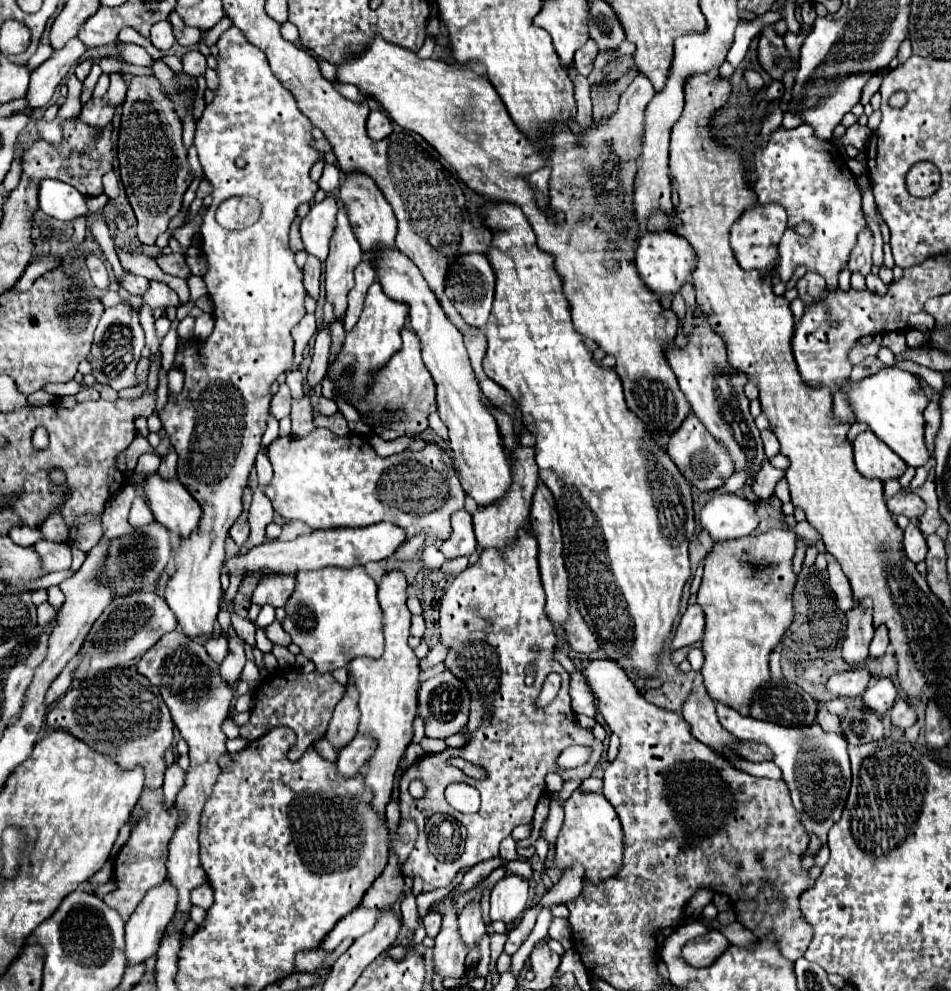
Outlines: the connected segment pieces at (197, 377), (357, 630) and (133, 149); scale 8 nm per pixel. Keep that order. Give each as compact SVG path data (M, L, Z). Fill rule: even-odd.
M235 25L219 37L217 49L219 87L213 101L207 103L195 131L197 155L205 179L213 185L213 201L207 207L201 223L201 249L207 259L207 273L203 275L203 281L213 299L215 329L205 341L193 341L193 351L197 359L189 359L189 343L185 351L177 349L173 365L185 373L185 385L183 391L175 399L169 399L165 409L159 413L159 419L169 433L169 441L179 455L177 479L197 499L197 503L201 503L203 509L201 529L197 529L193 537L181 539L181 545L175 551L175 573L169 577L165 589L167 605L175 613L179 629L191 639L205 639L207 635L213 635L219 601L223 597L223 589L219 583L221 561L225 561L223 543L235 517L243 511L241 493L253 469L255 455L261 449L261 437L267 425L271 401L269 387L281 373L285 373L293 365L291 329L305 315L305 289L303 273L297 267L295 255L289 247L289 225L297 217L297 207L301 203L313 201L313 195L319 187L309 179L309 169L325 157L313 147L313 123L301 113L293 93L271 73L265 53L259 47L251 45L245 33L241 33L241 29L237 29ZM237 157L245 159L247 165L237 167ZM233 195L249 195L261 203L261 217L255 225L243 231L223 229L215 221L217 207Z
M363 567L301 571L295 579L295 591L285 605L287 617L283 629L301 653L315 663L319 673L345 667L355 657L381 657L383 613L377 601L377 585Z
M149 75L133 77L123 103L121 129L117 141L119 173L125 185L129 203L137 217L137 237L145 245L155 245L155 239L167 231L171 217L181 209L183 193L191 179L187 151L181 143L183 125L177 121L169 99L163 97L161 85Z

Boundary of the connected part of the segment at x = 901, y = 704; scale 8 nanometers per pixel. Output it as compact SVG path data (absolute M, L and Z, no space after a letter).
M897 699L897 701L895 701L895 705L893 705L891 711L889 711L889 717L891 717L891 723L893 723L895 727L901 727L901 729L907 729L907 727L911 727L911 725L917 721L915 711L913 711L911 705L909 705L907 701L903 701L903 699Z

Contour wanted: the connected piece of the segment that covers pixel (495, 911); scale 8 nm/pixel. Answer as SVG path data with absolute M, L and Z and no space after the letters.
M509 875L497 881L491 891L491 921L515 925L527 907L529 883L521 875Z

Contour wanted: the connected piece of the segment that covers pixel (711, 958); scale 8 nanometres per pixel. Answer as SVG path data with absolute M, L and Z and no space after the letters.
M711 929L705 935L689 941L683 947L683 957L693 967L707 967L707 965L713 965L717 957L725 953L725 949L729 949L727 937L721 931Z

